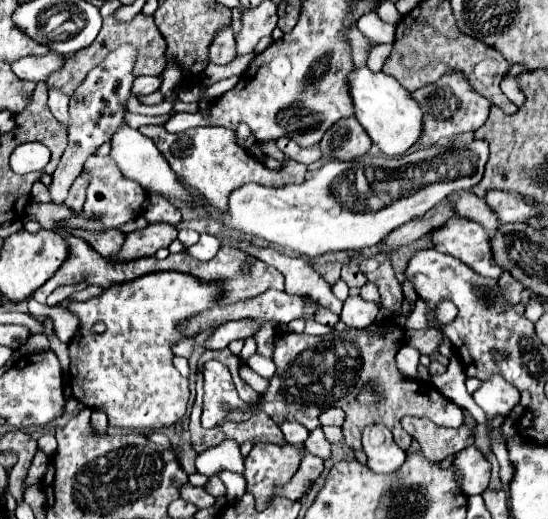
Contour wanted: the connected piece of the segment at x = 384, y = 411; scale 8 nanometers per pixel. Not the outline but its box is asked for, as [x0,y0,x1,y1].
[262,328,464,450]

